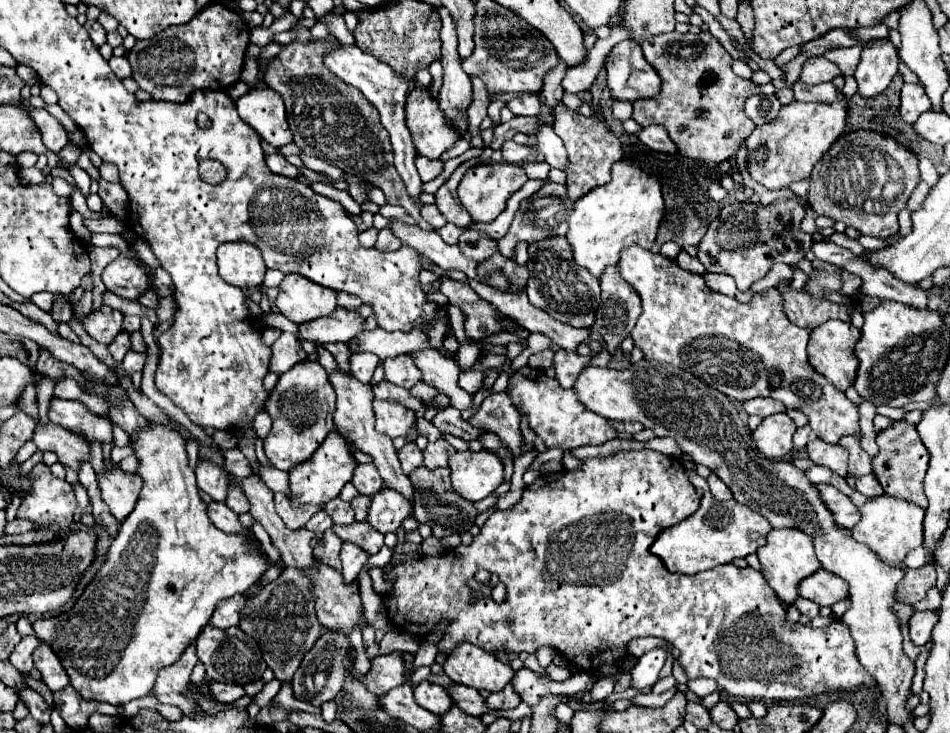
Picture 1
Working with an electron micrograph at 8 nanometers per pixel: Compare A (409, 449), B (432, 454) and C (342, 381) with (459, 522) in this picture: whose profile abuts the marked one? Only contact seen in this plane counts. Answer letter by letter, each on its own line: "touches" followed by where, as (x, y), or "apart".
A: touches (416, 469)
B: touches (434, 468)
C: touches (412, 489)

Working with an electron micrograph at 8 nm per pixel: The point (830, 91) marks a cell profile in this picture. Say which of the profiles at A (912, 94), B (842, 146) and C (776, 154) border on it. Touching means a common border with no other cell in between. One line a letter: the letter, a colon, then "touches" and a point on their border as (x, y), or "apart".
A: apart
B: apart
C: touches (818, 102)

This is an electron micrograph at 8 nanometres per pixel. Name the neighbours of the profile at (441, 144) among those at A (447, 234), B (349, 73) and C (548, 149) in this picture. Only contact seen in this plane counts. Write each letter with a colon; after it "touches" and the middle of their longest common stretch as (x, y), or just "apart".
A: apart
B: touches (405, 123)
C: apart

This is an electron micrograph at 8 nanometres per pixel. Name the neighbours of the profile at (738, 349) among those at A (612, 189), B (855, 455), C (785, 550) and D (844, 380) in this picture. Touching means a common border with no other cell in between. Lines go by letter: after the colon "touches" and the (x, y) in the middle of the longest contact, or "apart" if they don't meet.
A: touches (631, 245)
B: touches (847, 436)
C: apart
D: touches (816, 369)

